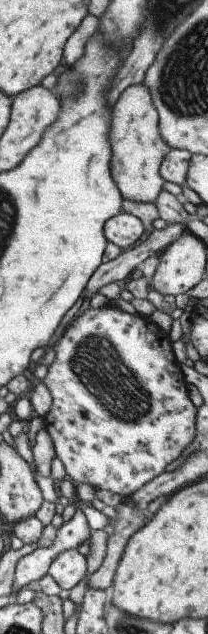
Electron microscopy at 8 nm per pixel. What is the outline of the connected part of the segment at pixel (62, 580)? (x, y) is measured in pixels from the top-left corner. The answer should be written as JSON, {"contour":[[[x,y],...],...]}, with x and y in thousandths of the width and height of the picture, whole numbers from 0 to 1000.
{"contour":[[[370,866],[288,871],[236,891],[231,904],[298,929],[341,931],[418,902],[413,877]]]}

